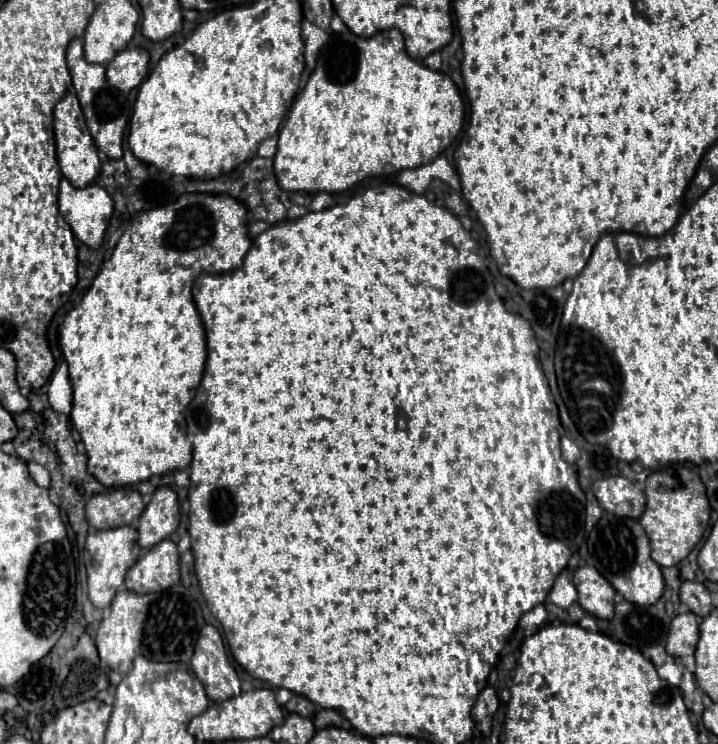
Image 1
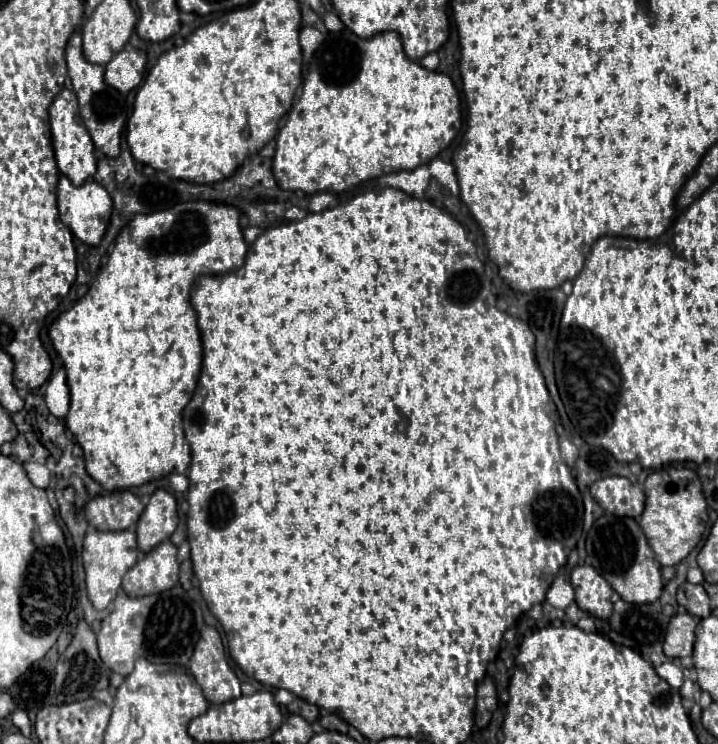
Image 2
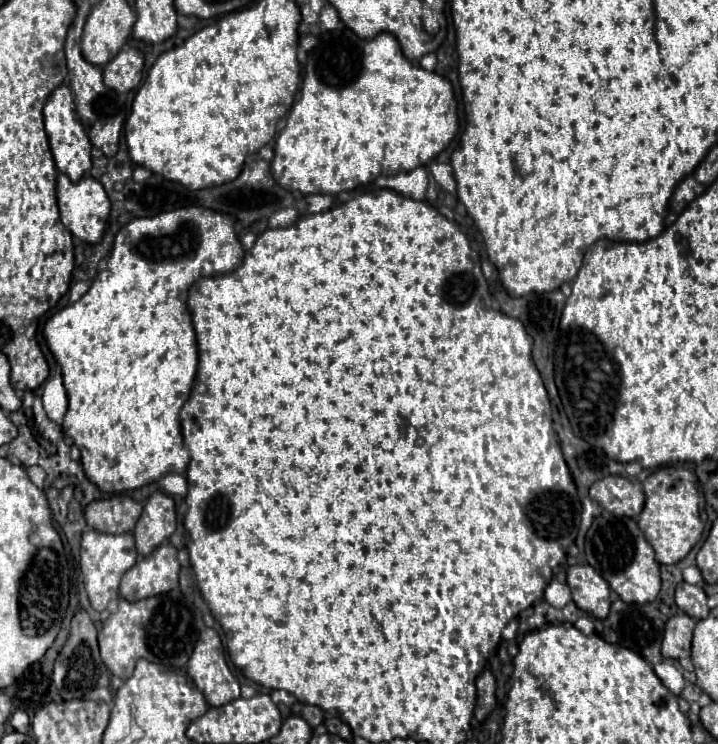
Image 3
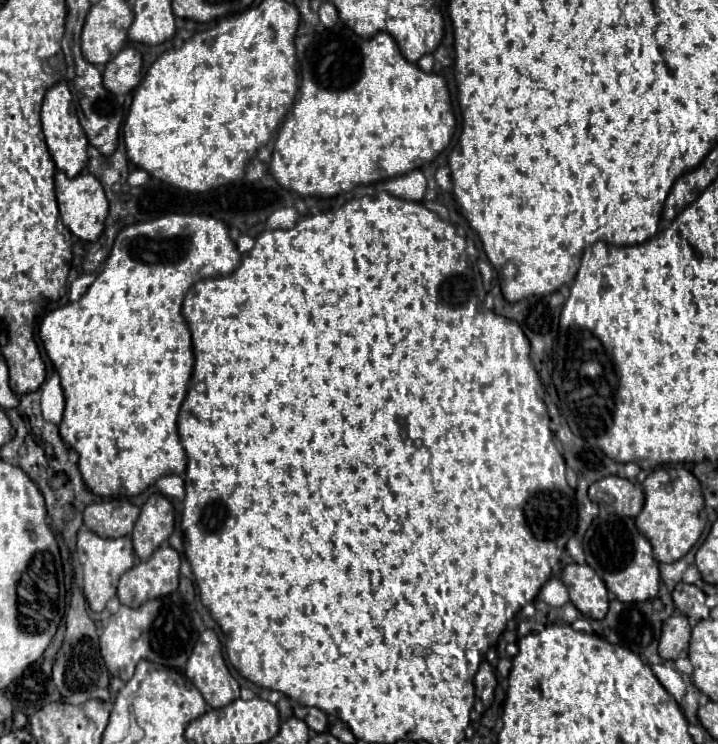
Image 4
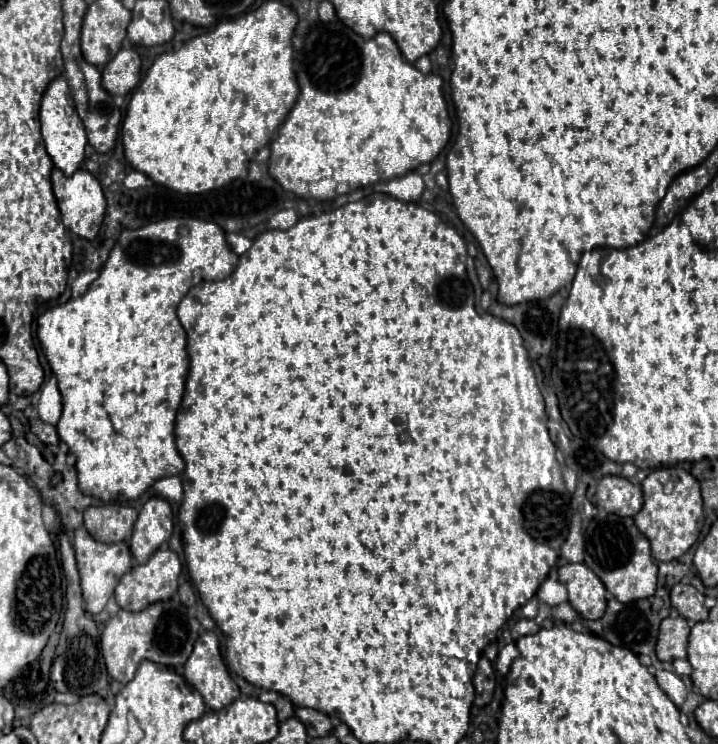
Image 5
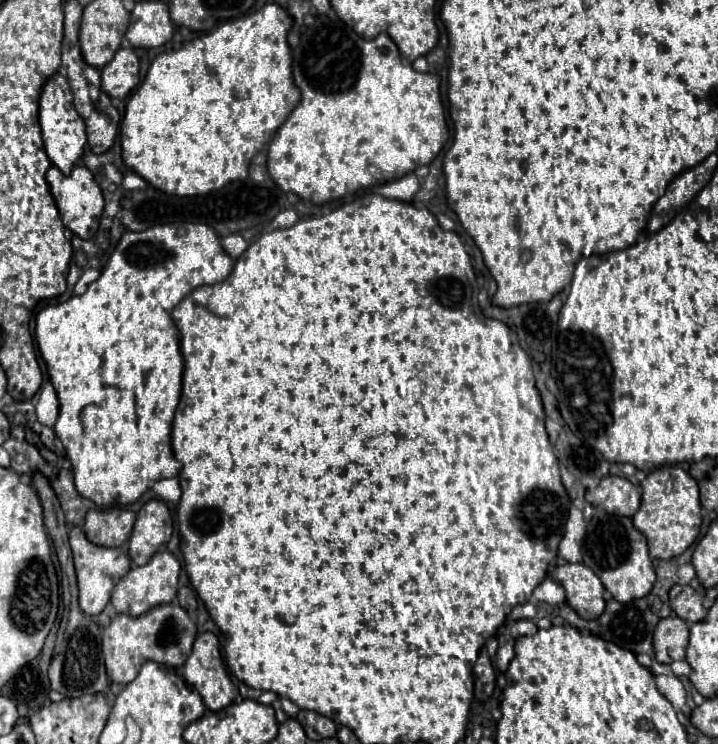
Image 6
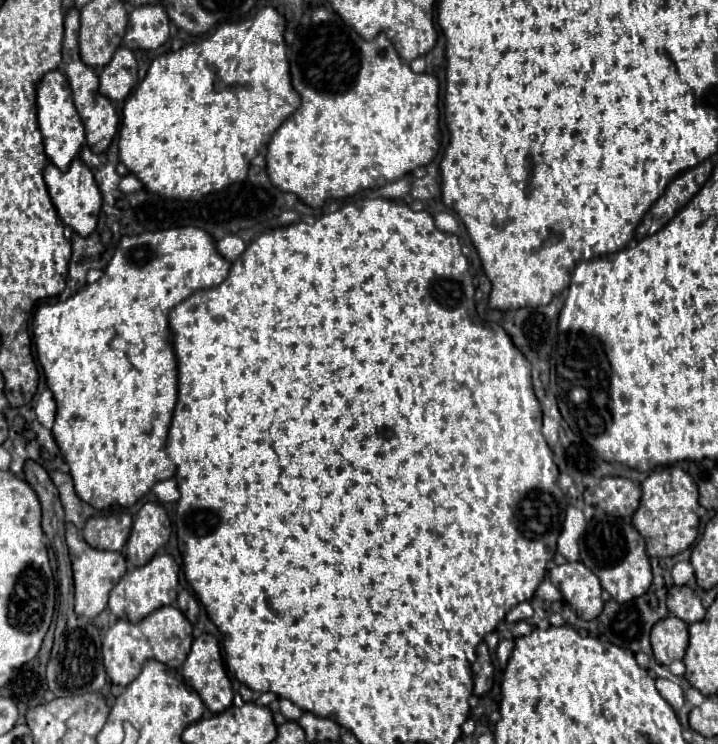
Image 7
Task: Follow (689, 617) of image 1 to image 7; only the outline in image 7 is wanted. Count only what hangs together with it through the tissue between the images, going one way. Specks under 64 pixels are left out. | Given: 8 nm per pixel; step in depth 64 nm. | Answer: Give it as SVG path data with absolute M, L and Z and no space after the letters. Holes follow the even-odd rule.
M676 616L658 620L650 632L654 658L662 666L670 666L674 660L682 660L688 648L688 624Z

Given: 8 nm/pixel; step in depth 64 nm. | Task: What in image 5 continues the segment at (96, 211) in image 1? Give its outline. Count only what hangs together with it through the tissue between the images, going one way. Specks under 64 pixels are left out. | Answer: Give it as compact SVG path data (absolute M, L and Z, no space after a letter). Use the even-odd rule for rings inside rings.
M54 168L50 180L52 180L52 192L56 196L64 226L84 240L94 240L100 230L102 216L106 212L106 198L104 198L100 182L86 168L76 170L72 176L64 176L58 168Z

